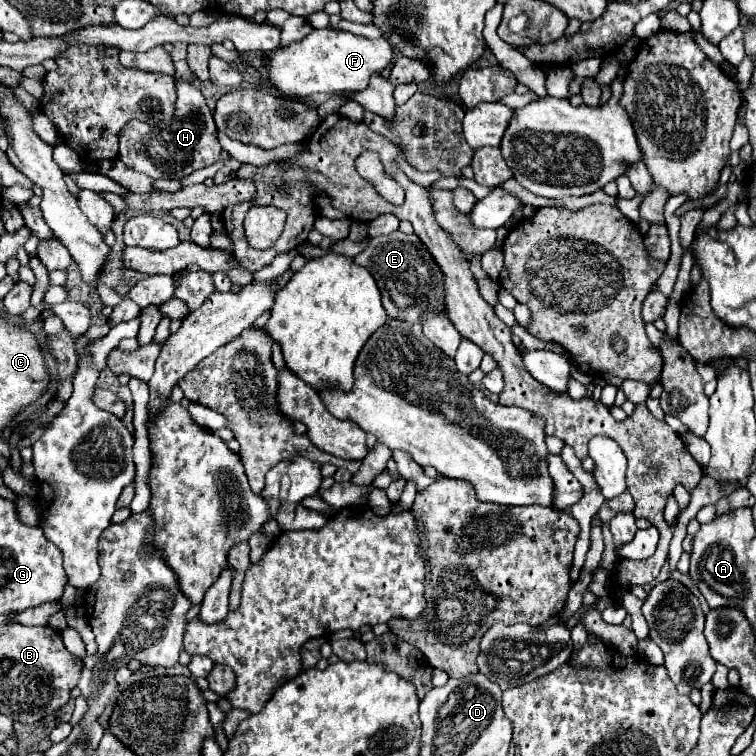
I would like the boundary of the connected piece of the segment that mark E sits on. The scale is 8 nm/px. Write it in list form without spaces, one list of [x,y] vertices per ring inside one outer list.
[[[400,230],[388,236],[368,238],[366,248],[354,256],[356,264],[370,270],[378,290],[382,294],[384,310],[390,318],[418,322],[422,312],[436,310],[444,312],[444,278],[428,250],[422,246],[416,234],[402,234]]]

